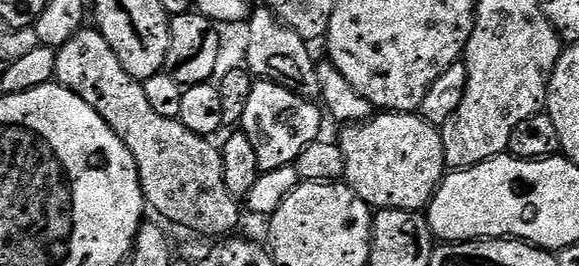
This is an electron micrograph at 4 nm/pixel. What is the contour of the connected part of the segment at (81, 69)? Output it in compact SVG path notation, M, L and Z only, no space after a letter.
M83 27L64 47L56 50L54 75L57 84L80 95L126 144L138 164L138 178L147 206L155 209L163 222L171 221L182 229L213 239L233 234L230 232L238 225L239 202L224 187L221 148L213 140L188 131L181 121L159 115L149 105L142 82L120 67L116 51L108 47L108 39L97 28Z

